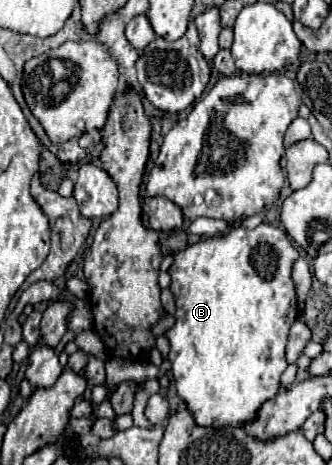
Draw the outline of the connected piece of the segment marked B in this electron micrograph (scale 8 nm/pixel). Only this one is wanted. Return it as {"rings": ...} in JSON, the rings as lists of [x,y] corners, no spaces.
{"rings":[[[265,222],[253,230],[238,227],[225,232],[225,234],[219,234],[219,236],[203,238],[197,244],[187,246],[185,250],[175,254],[175,262],[169,268],[169,276],[171,276],[169,288],[173,292],[177,310],[175,310],[175,324],[173,324],[173,328],[169,328],[165,332],[165,336],[167,336],[169,346],[171,346],[169,362],[173,366],[173,378],[177,384],[177,392],[187,402],[189,410],[195,414],[195,422],[199,422],[199,426],[243,426],[245,422],[255,418],[255,410],[259,410],[259,406],[263,402],[271,400],[279,392],[279,378],[287,368],[287,360],[285,360],[287,334],[289,334],[289,326],[297,318],[297,294],[295,294],[293,278],[291,278],[291,268],[293,268],[297,258],[299,258],[299,250],[291,242],[291,238],[285,234],[285,230]]]}

